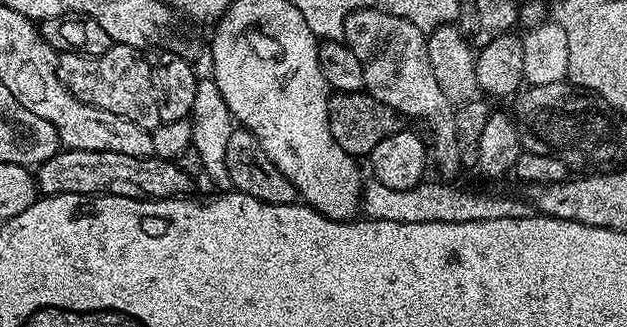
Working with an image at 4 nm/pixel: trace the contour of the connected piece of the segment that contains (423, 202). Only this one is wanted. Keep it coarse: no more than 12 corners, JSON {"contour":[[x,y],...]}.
{"contour":[[423,180],[362,190],[371,221],[476,223],[524,219],[525,199],[461,193]]}

